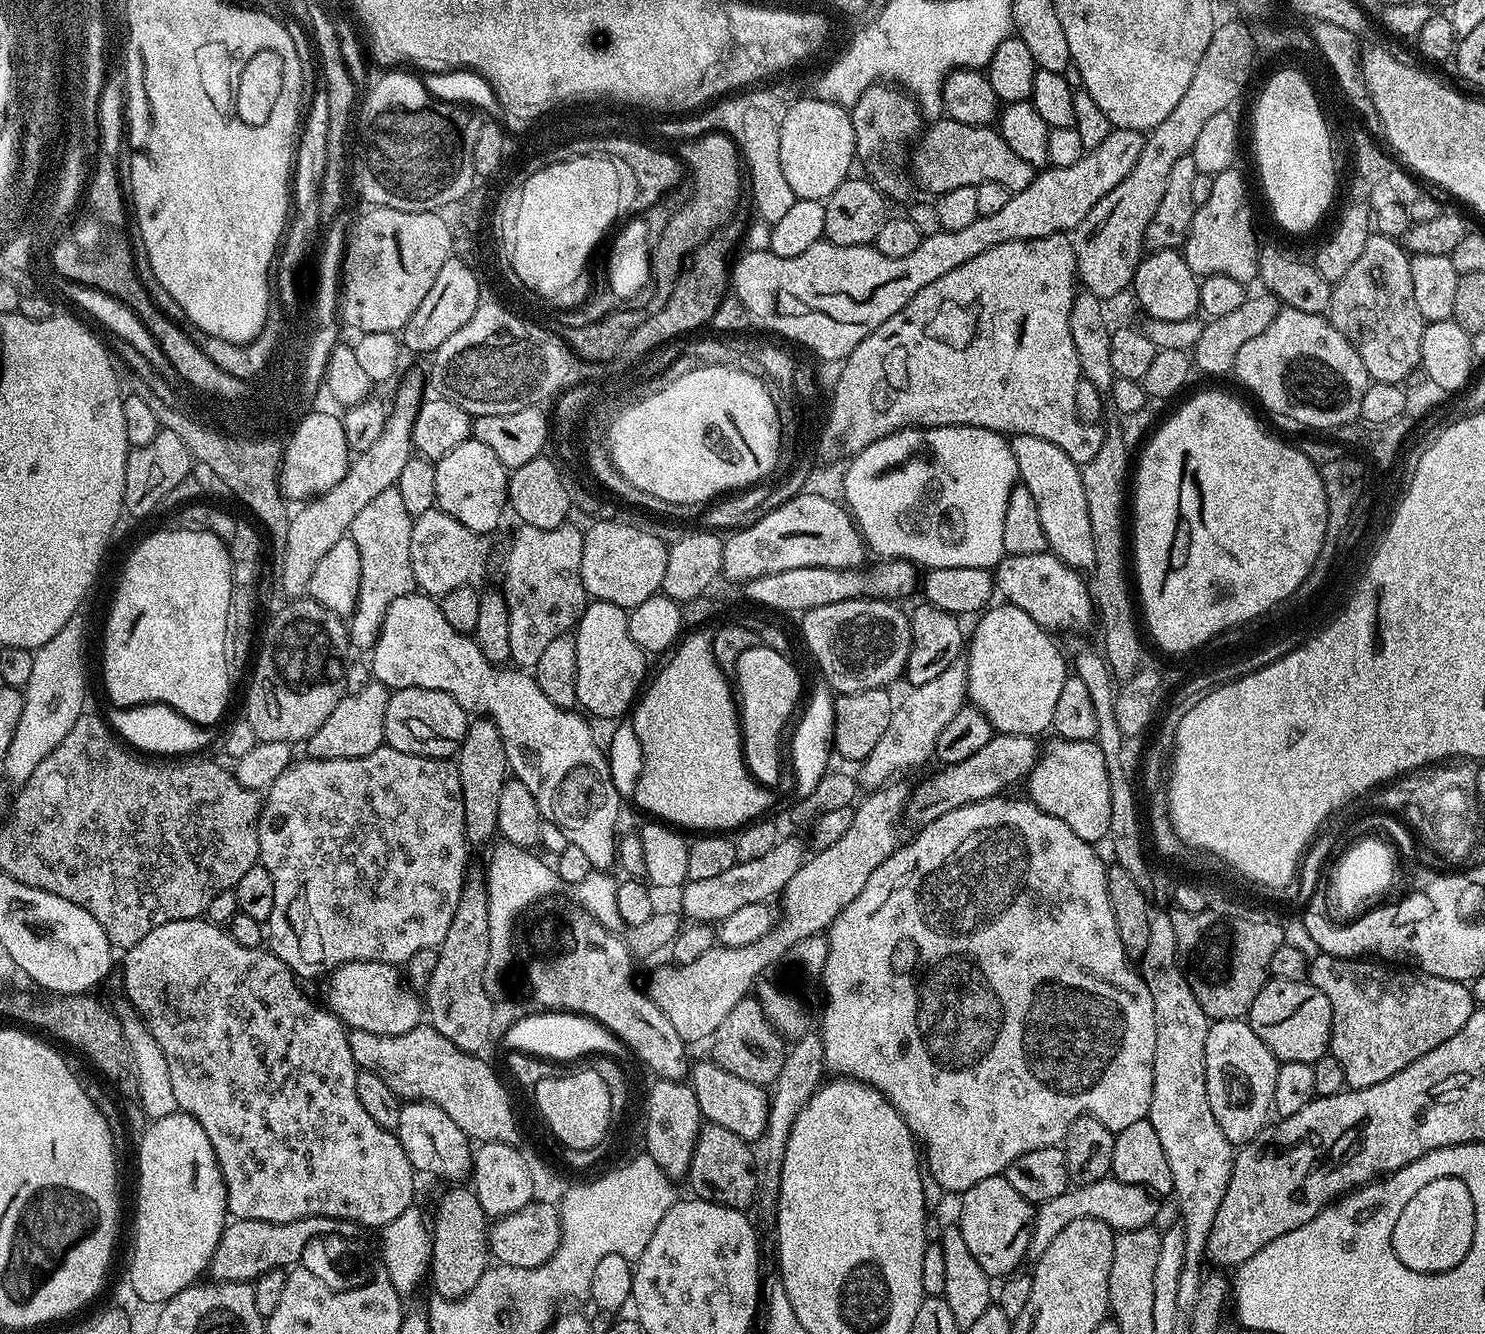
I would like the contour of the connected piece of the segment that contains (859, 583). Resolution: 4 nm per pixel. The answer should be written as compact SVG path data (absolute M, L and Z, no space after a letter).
M881 559L867 572L867 567L859 568L823 568L822 566L802 566L798 570L782 570L778 574L766 574L743 585L744 592L756 604L764 608L773 608L776 612L797 612L803 614L811 608L818 606L830 606L830 602L846 602L847 600L859 600L864 597L878 600L903 601L903 596L908 596L918 588L918 568L909 560Z

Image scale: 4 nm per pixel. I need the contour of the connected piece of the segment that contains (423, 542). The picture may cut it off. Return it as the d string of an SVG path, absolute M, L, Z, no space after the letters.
M431 508L415 517L410 534L410 562L414 566L416 588L425 596L439 598L469 583L480 564L480 540L477 533L462 526L458 518L450 518L441 508Z

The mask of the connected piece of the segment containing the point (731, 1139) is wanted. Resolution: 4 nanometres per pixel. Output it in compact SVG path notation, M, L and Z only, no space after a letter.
M701 1123L700 1133L694 1146L694 1158L690 1162L686 1177L686 1183L692 1187L691 1195L698 1200L709 1200L722 1206L748 1210L752 1200L754 1204L758 1196L758 1171L756 1169L758 1156L756 1152L752 1153L752 1148L753 1145L749 1141L738 1138L738 1134L734 1134L731 1130L725 1130L717 1124Z

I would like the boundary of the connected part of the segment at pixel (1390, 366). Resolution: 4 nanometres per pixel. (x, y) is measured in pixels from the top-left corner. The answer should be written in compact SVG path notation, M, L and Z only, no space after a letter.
M1379 234L1369 235L1366 250L1342 278L1335 281L1332 300L1328 303L1327 319L1358 350L1358 358L1362 358L1362 366L1366 366L1369 377L1377 384L1403 385L1415 367L1420 366L1422 354L1422 334L1424 320L1414 302L1414 287L1411 281L1411 262L1407 251L1393 237Z

